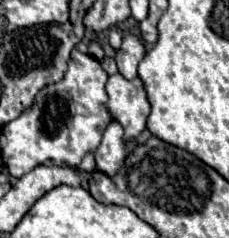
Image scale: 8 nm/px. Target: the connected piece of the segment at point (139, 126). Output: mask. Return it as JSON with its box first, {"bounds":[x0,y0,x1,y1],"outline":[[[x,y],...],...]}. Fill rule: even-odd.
{"bounds":[108,74,150,140],"outline":[[[122,74],[108,78],[108,110],[116,122],[124,126],[126,140],[136,138],[144,128],[150,114],[150,102],[140,78],[126,80]]]}

